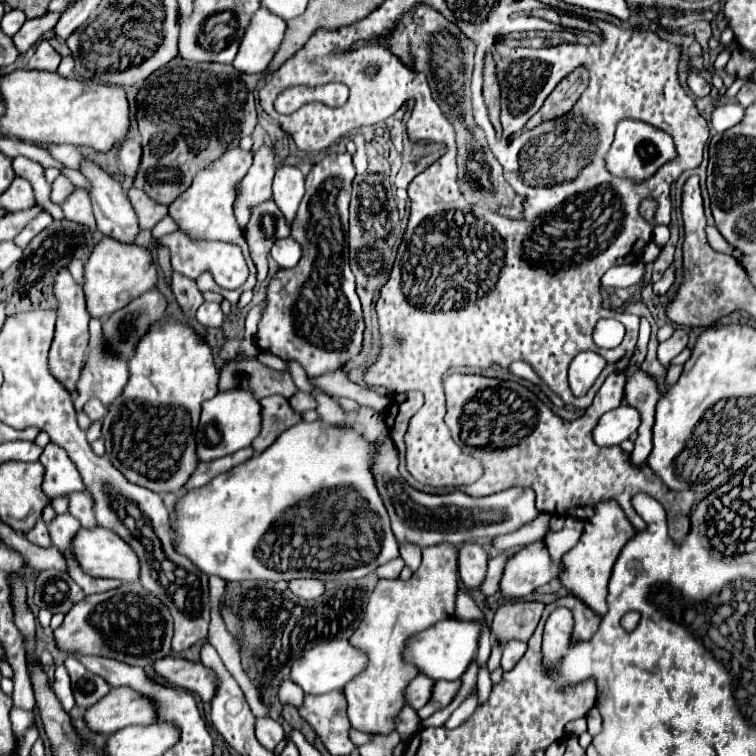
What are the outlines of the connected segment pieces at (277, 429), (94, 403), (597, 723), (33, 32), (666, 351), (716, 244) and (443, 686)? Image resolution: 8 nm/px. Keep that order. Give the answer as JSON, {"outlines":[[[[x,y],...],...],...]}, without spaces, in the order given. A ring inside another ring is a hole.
{"outlines":[[[[281,395],[265,397],[265,399],[261,399],[261,405],[263,405],[263,429],[261,429],[261,435],[253,441],[255,453],[263,453],[269,445],[273,445],[273,441],[285,429],[289,429],[301,421],[301,415],[295,413],[291,409],[289,401],[283,399]]],[[[89,399],[85,403],[85,413],[89,415],[91,421],[99,421],[105,415],[105,407],[103,407],[103,403],[99,403],[99,399]]],[[[595,707],[587,713],[587,723],[589,723],[589,733],[591,735],[597,735],[601,731],[601,715]]],[[[57,11],[57,13],[45,13],[43,17],[37,17],[37,19],[27,19],[23,23],[23,27],[19,29],[17,35],[13,35],[13,41],[17,45],[17,49],[21,53],[25,53],[29,47],[33,47],[47,31],[51,31],[59,17],[63,15],[63,11]]],[[[673,333],[667,341],[659,343],[659,347],[657,347],[659,363],[667,367],[669,361],[671,361],[675,355],[679,355],[685,347],[687,347],[687,333]]],[[[713,225],[707,227],[707,241],[709,241],[711,249],[715,249],[717,253],[729,253],[729,255],[733,255],[733,251],[735,251],[735,247],[729,245],[729,243],[723,239],[723,235],[717,231],[717,227],[713,227]]],[[[437,681],[435,687],[433,687],[433,693],[431,693],[429,703],[427,703],[425,707],[421,707],[421,709],[417,711],[417,715],[419,715],[421,719],[425,719],[425,717],[433,715],[435,711],[447,707],[449,701],[453,699],[453,695],[457,693],[459,685],[461,685],[461,681]]]]}

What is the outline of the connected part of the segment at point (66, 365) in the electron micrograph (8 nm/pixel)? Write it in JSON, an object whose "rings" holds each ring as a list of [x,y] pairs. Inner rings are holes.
{"rings":[[[63,267],[63,271],[59,271],[59,275],[55,277],[53,283],[53,295],[59,303],[57,307],[57,327],[55,327],[55,339],[51,345],[51,353],[49,353],[49,367],[51,373],[67,387],[67,389],[75,389],[81,369],[83,369],[83,361],[87,355],[87,343],[89,343],[89,313],[85,307],[85,295],[81,285],[75,283],[75,279],[71,277],[69,269]]]}

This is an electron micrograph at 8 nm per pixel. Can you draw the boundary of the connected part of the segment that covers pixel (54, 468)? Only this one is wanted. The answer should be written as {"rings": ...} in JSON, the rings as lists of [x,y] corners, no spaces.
{"rings":[[[49,443],[43,449],[39,461],[45,467],[43,493],[49,499],[61,497],[61,495],[71,491],[83,491],[85,489],[79,471],[73,467],[67,451],[63,451],[59,445]]]}

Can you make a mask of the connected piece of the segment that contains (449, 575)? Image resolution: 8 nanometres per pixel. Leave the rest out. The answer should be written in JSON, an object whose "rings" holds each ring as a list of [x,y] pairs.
{"rings":[[[453,545],[423,549],[423,563],[409,581],[377,581],[365,607],[365,617],[349,639],[353,647],[367,653],[367,667],[343,689],[347,695],[347,717],[355,729],[365,733],[391,733],[395,729],[395,717],[405,705],[403,691],[407,683],[417,677],[415,667],[405,665],[401,659],[403,645],[409,635],[419,633],[441,619],[453,617],[457,590],[457,550]]]}

